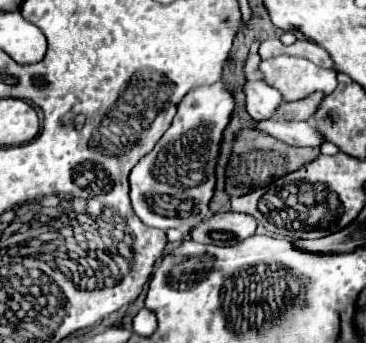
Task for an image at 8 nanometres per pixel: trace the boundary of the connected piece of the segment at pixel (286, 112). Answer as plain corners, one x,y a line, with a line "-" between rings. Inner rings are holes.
313,93
313,97
307,97
305,101
295,101
295,103
281,103
281,109
277,109
277,119
283,121
309,121
315,111
319,109
323,101
323,93

